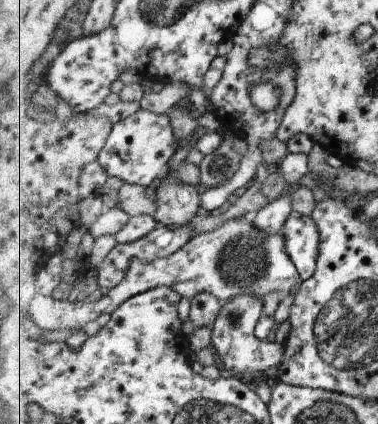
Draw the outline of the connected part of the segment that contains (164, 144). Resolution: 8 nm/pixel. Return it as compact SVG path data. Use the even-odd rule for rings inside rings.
M138 110L114 125L98 163L109 176L117 177L126 184L138 184L147 188L153 183L153 179L165 175L167 165L179 148L179 143L176 141L170 115Z

